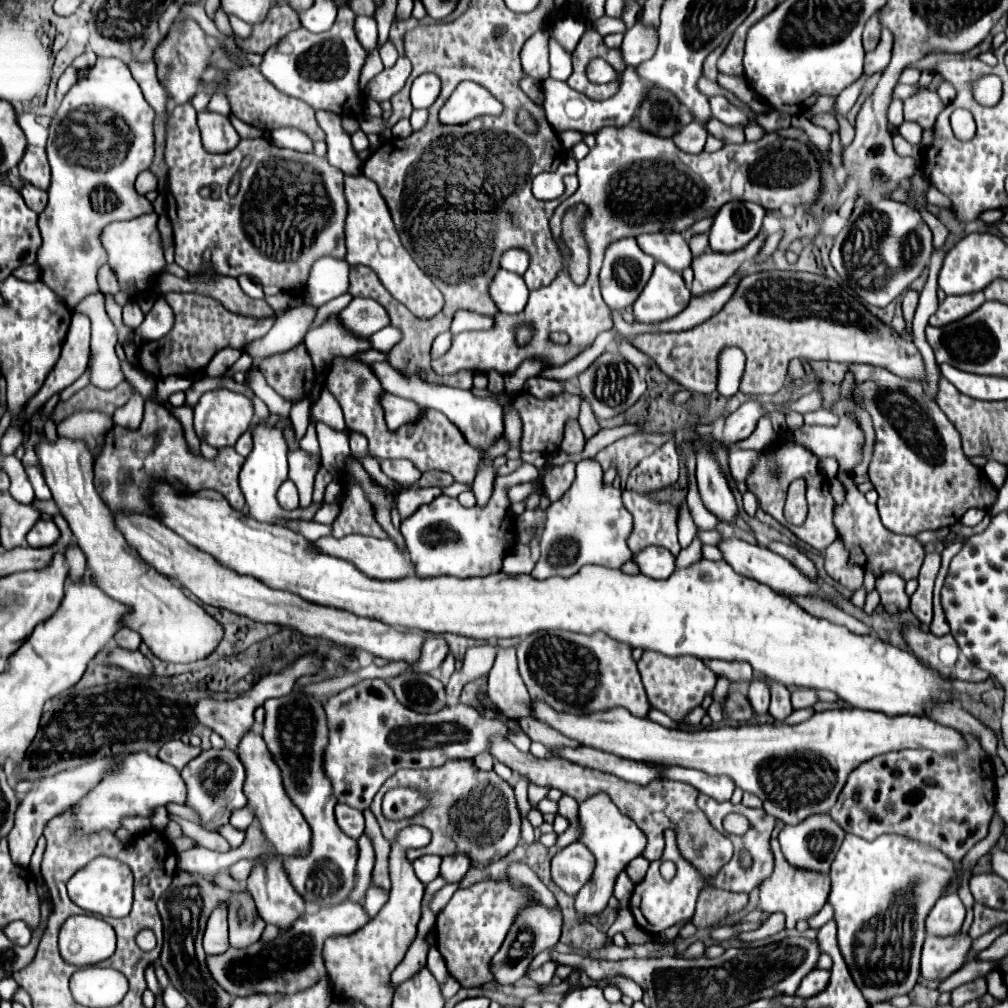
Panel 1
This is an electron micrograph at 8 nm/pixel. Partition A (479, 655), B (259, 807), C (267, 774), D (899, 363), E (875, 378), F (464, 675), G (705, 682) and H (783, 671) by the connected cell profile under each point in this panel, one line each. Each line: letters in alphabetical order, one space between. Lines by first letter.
A F
B C
D
E
G
H

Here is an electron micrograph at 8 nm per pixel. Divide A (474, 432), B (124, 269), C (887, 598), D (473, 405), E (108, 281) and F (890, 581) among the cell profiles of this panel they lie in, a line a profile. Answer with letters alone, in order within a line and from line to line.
A D
B
C F
E

